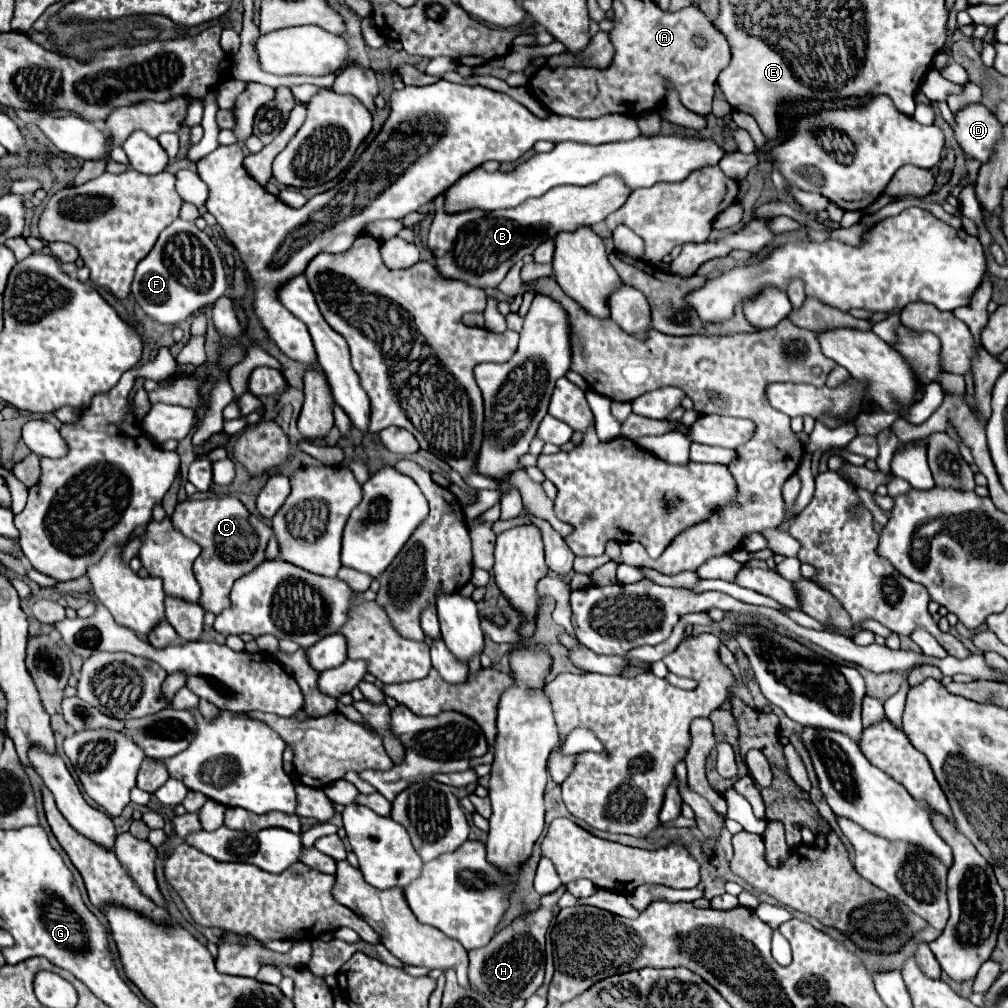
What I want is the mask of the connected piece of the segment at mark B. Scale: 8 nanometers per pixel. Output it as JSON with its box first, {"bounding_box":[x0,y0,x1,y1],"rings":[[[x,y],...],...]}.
{"bounding_box":[428,176,630,288],"rings":[[[606,176],[594,184],[588,186],[562,186],[562,188],[552,188],[540,198],[526,200],[518,204],[516,208],[508,210],[494,210],[494,212],[484,212],[484,210],[468,210],[468,212],[456,212],[456,214],[446,214],[446,212],[436,212],[430,234],[428,234],[428,248],[436,256],[436,268],[442,272],[442,276],[466,280],[470,286],[478,288],[496,288],[502,278],[508,274],[508,268],[514,266],[518,260],[522,260],[526,254],[532,254],[538,244],[544,240],[554,238],[558,232],[572,232],[580,226],[592,226],[602,220],[614,210],[618,210],[626,196],[630,196],[630,188],[618,180],[618,176]]]}

